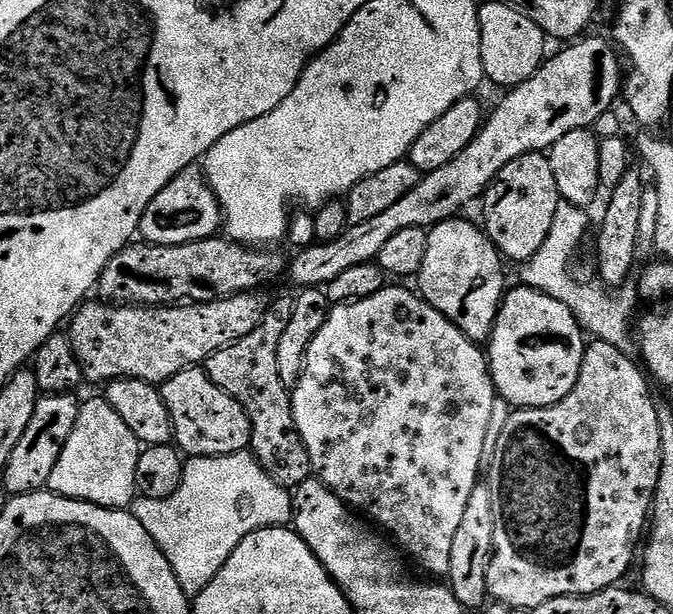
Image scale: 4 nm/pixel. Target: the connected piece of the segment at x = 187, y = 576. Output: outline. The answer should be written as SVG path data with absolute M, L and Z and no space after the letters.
M245 450L225 456L194 456L185 459L182 482L174 494L157 500L140 496L130 505L132 516L138 518L142 526L146 526L146 534L150 534L162 554L166 554L166 562L170 562L174 578L178 578L182 590L190 598L195 598L211 582L214 574L222 570L226 558L234 554L242 538L263 528L285 527L292 519L292 492L278 483L268 473L268 469L260 465L259 459L250 453Z

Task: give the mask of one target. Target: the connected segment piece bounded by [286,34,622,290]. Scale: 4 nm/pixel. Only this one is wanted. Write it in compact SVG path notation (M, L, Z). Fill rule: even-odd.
M593 34L585 35L583 38L577 39L575 42L569 43L567 46L561 47L564 48L561 50L557 56L549 55L545 59L544 63L540 65L539 70L537 70L532 77L526 82L522 82L517 88L505 91L504 96L500 100L500 105L493 110L487 113L486 119L483 121L483 128L480 129L480 132L477 134L473 141L470 142L468 146L456 158L448 162L444 166L441 166L434 170L433 172L426 172L421 175L418 186L414 186L414 190L410 190L410 194L405 194L395 206L390 206L390 210L386 210L382 214L378 214L374 218L369 218L366 222L358 222L357 224L349 224L345 228L344 233L341 234L334 242L326 242L311 244L309 248L301 248L295 253L296 257L293 260L290 260L290 263L286 268L287 279L292 279L297 289L303 290L305 288L318 288L321 286L326 286L334 278L338 278L338 274L344 273L346 270L350 270L354 266L362 266L363 264L373 263L380 255L382 254L382 246L386 246L386 242L390 242L390 238L394 238L394 234L398 234L398 230L410 230L411 228L422 228L425 230L431 230L436 224L441 224L447 220L453 219L457 215L456 212L459 208L464 208L467 206L471 200L479 201L483 197L484 193L488 190L488 185L495 180L497 174L502 171L510 162L514 162L514 158L518 158L522 154L530 154L531 152L542 152L547 153L552 149L555 144L558 142L558 138L566 138L566 134L570 134L574 130L582 130L583 128L591 129L595 125L598 118L602 118L602 114L606 114L613 107L612 103L615 100L618 100L618 97L622 92L622 68L620 72L620 60L622 64L622 56L619 51L614 47L613 41L611 39L603 40L600 36L592 36Z

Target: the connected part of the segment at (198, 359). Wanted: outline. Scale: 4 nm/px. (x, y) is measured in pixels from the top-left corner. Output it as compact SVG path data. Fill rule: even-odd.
M259 291L239 292L224 300L211 300L208 304L177 304L159 308L143 306L117 306L111 302L85 302L76 309L66 328L66 335L72 342L72 349L84 371L84 380L107 385L109 380L134 378L147 384L162 385L174 374L187 368L203 365L218 350L238 342L250 334L262 322L269 306Z

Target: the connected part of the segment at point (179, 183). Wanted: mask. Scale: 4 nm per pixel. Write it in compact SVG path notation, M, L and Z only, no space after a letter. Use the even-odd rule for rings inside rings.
M199 165L180 171L150 202L140 219L141 239L152 245L184 245L186 242L207 240L221 229L223 212Z

